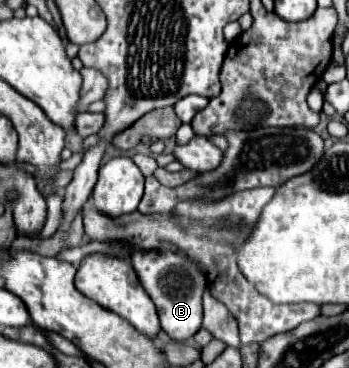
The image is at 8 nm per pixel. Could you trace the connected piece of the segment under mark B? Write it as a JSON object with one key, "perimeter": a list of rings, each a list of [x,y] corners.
{"perimeter":[[[170,249],[156,251],[134,251],[130,257],[134,271],[154,301],[160,317],[162,329],[174,341],[188,341],[202,327],[202,293],[206,289],[206,277],[200,273],[196,263],[182,253],[174,253]]]}

